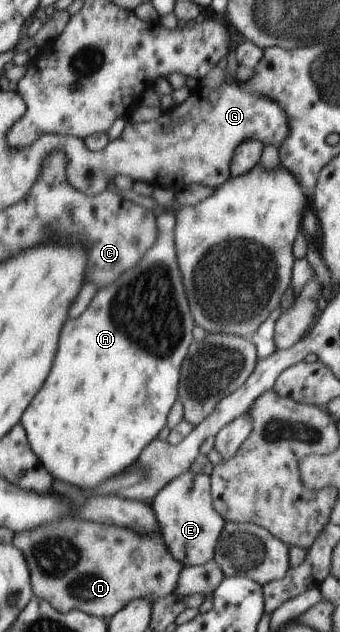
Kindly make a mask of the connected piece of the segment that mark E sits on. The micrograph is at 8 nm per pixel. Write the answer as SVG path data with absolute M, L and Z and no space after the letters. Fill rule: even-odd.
M185 471L164 486L150 503L154 510L156 519L160 524L160 532L164 544L176 561L183 566L202 565L214 558L214 550L223 530L223 517L215 510L212 503L212 492L210 491L210 475Z

